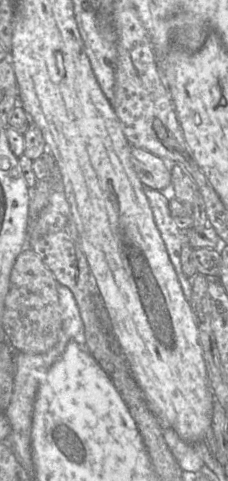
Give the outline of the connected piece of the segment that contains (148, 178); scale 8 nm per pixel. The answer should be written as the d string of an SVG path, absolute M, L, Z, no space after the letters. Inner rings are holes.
M132 146L131 161L143 186L161 191L172 183L170 164L161 157Z

